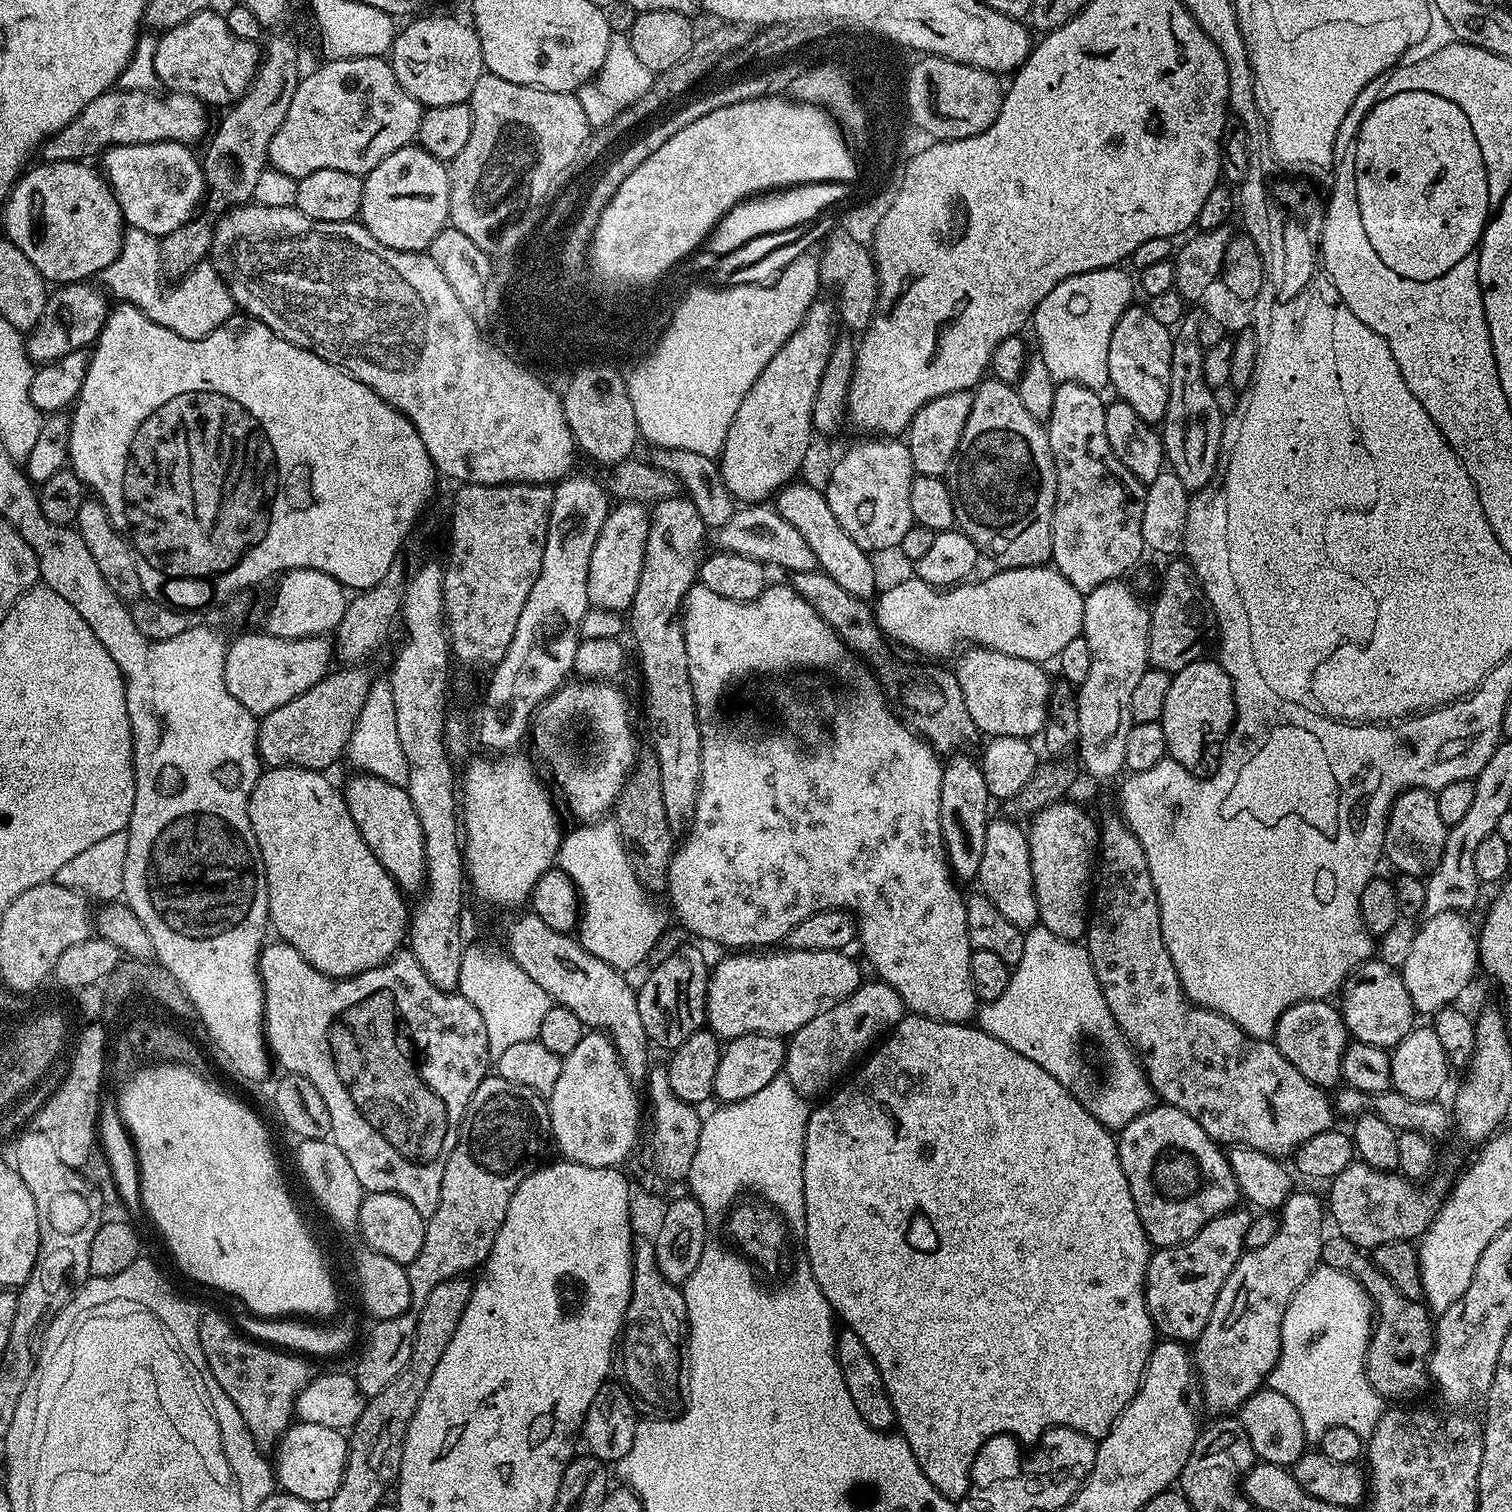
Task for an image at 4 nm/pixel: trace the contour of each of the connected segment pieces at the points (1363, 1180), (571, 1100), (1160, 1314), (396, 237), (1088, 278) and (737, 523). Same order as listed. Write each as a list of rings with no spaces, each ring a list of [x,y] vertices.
[[[1363,1162],[1348,1164],[1332,1177],[1330,1187],[1326,1208],[1331,1223],[1336,1223],[1335,1231],[1365,1250],[1391,1240],[1411,1241],[1423,1236],[1438,1211],[1438,1200],[1428,1192],[1419,1192],[1413,1181],[1395,1171],[1379,1172]]]
[[[595,1030],[585,1031],[582,1042],[578,1042],[578,1046],[574,1046],[574,1050],[570,1050],[568,1056],[563,1057],[563,1064],[561,1066],[561,1073],[558,1075],[558,1082],[554,1083],[554,1088],[547,1101],[546,1108],[552,1111],[552,1132],[556,1135],[556,1144],[565,1152],[567,1159],[574,1164],[585,1164],[591,1168],[611,1168],[613,1166],[620,1166],[620,1163],[627,1158],[632,1152],[632,1147],[636,1144],[636,1127],[640,1124],[640,1112],[636,1109],[636,1092],[634,1089],[634,1082],[626,1074],[624,1063],[620,1061],[620,1055],[616,1052],[616,1047],[613,1046],[611,1040],[602,1032]]]
[[[1237,1206],[1230,1212],[1215,1216],[1185,1244],[1156,1248],[1149,1255],[1144,1297],[1148,1303],[1148,1313],[1152,1315],[1152,1323],[1161,1337],[1177,1342],[1195,1342],[1204,1333],[1226,1278],[1230,1278],[1234,1266],[1246,1251],[1244,1239],[1246,1230],[1250,1230],[1253,1213],[1243,1207]]]
[[[409,146],[394,150],[374,170],[370,170],[363,177],[364,193],[360,203],[359,219],[382,246],[390,246],[399,252],[424,252],[434,242],[436,235],[449,223],[450,210],[450,182],[448,168],[445,161],[431,156],[425,148]]]
[[[1119,267],[1100,268],[1096,272],[1083,272],[1077,276],[1071,276],[1062,281],[1042,302],[1036,307],[1034,313],[1034,325],[1040,335],[1040,348],[1038,354],[1046,362],[1056,382],[1071,382],[1084,384],[1088,388],[1104,390],[1109,387],[1108,382],[1108,347],[1110,346],[1110,334],[1114,326],[1120,320],[1120,315],[1127,312],[1132,300],[1132,288],[1134,292],[1134,280],[1124,272],[1119,272]]]
[[[764,502],[737,507],[729,521],[715,529],[714,536],[715,547],[719,551],[742,554],[746,558],[754,558],[765,566],[777,564],[778,567],[785,568],[788,574],[814,572],[818,568],[814,550],[810,550],[802,534],[798,534],[798,530],[794,530],[794,526],[786,522],[786,518],[777,514],[775,507]]]

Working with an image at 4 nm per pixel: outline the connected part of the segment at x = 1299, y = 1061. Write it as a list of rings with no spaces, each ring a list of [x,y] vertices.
[[[1303,1000],[1290,1006],[1276,1020],[1274,1043],[1280,1053],[1316,1087],[1328,1090],[1331,1084],[1341,1083],[1340,1067],[1350,1037],[1344,1017],[1335,1003],[1328,1000]]]

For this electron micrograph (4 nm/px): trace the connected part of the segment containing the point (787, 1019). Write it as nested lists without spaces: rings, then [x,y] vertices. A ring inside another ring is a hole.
[[[764,950],[761,956],[752,956],[756,954],[728,954],[728,957],[721,962],[720,965],[713,967],[710,972],[708,981],[708,1006],[706,1009],[706,1024],[711,1031],[715,1032],[721,1041],[727,1042],[736,1040],[739,1036],[747,1036],[750,1032],[758,1032],[761,1036],[779,1036],[781,1038],[791,1037],[802,1026],[806,1026],[806,1022],[810,1022],[810,1018],[814,1018],[819,1012],[823,1012],[825,1007],[831,1005],[837,1000],[843,1000],[846,996],[852,996],[862,983],[860,977],[860,968],[851,960],[850,957],[844,956],[843,951],[838,952],[794,952],[791,950],[783,950],[784,952],[776,952],[780,950]]]

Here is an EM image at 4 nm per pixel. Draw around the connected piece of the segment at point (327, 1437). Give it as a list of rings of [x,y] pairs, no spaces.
[[[296,1422],[280,1437],[275,1452],[274,1476],[280,1479],[279,1487],[288,1495],[320,1506],[331,1500],[332,1495],[340,1489],[344,1463],[348,1460],[348,1441],[343,1431],[330,1426]]]

